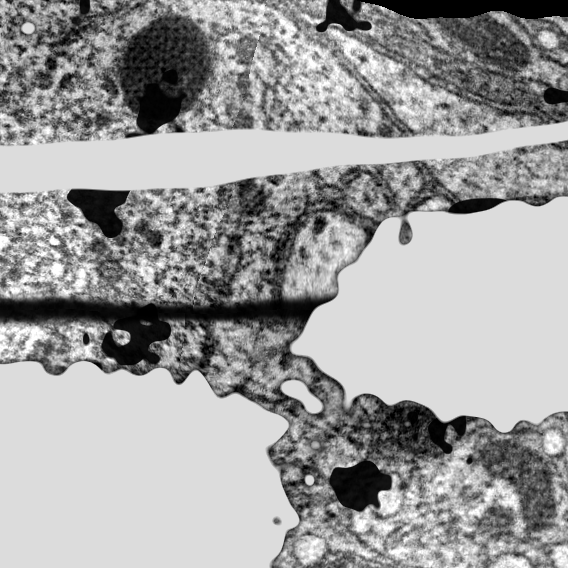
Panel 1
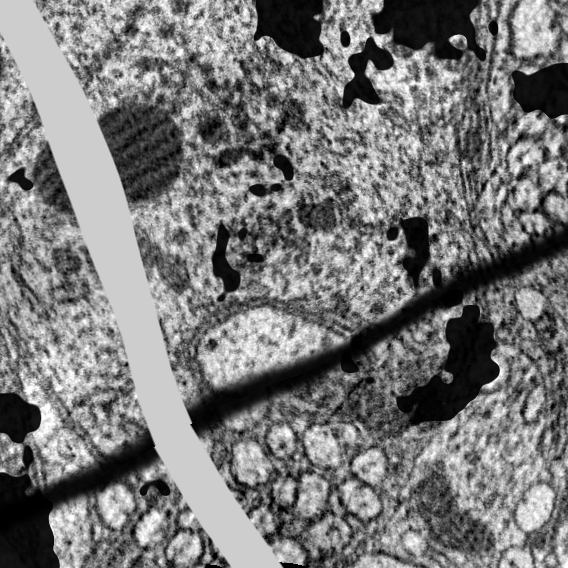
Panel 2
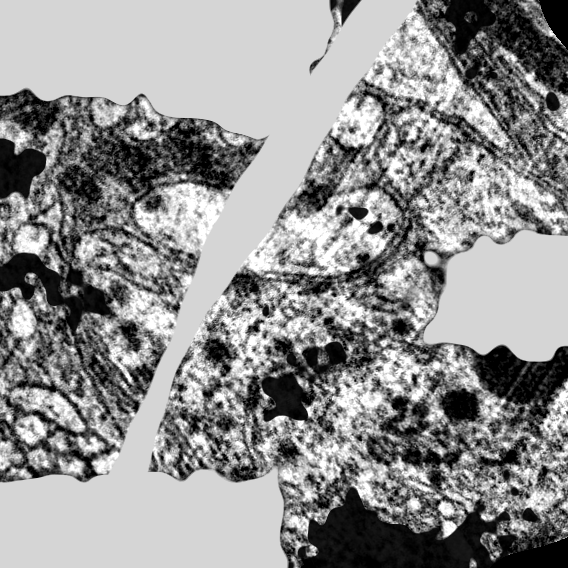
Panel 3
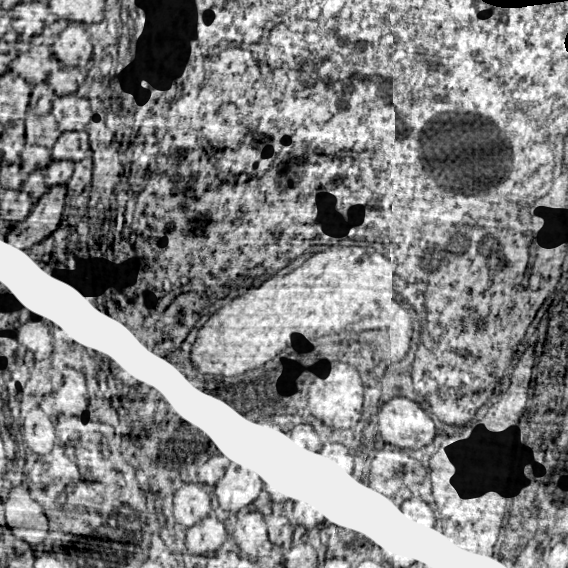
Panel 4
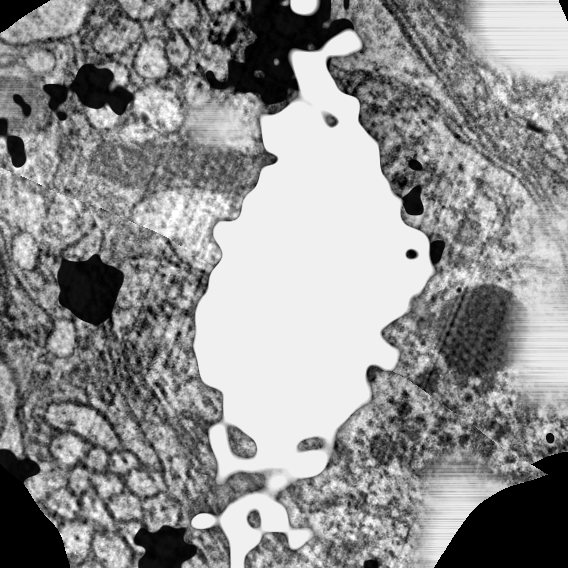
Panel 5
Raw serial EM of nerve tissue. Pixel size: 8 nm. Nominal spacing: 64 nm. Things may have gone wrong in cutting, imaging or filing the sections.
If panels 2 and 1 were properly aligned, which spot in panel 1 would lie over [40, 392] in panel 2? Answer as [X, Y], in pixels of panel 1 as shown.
[356, 61]

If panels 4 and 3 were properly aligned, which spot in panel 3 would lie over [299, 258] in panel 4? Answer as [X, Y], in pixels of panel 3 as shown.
[299, 282]

